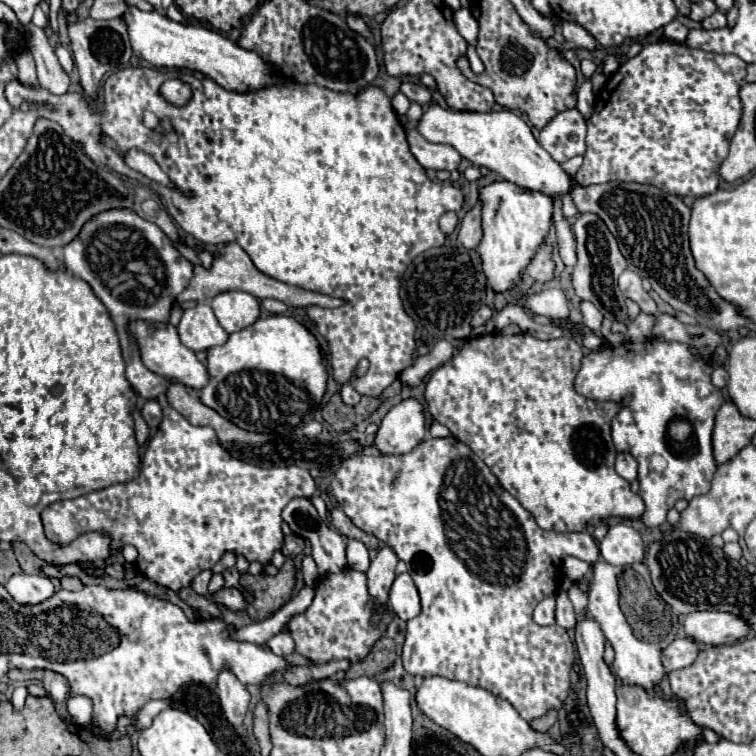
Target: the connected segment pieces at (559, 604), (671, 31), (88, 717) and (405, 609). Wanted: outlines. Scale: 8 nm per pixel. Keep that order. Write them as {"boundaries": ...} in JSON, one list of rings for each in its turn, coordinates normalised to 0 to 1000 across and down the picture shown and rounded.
{"boundaries":[[[[738,783],[735,786],[735,825],[743,831],[759,831],[762,825],[762,812],[759,812],[759,802],[751,791],[749,783]]],[[[892,24],[886,32],[878,34],[878,48],[892,56],[905,56],[910,48],[910,34],[905,32],[905,24]]],[[[93,921],[90,923],[90,942],[106,960],[122,958],[122,926],[114,921]]],[[[540,757],[524,762],[524,767],[521,767],[519,778],[516,778],[513,799],[519,802],[521,812],[526,817],[532,817],[532,820],[542,820],[542,817],[553,815],[556,788],[553,788],[548,767],[545,767],[545,762]]]]}

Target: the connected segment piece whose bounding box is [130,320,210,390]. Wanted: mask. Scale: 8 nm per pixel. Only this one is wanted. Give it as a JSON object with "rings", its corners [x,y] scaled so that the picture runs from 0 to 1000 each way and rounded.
{"rings":[[[180,423],[180,426],[172,429],[172,437],[183,447],[188,479],[190,479],[190,484],[198,492],[204,492],[204,495],[209,495],[214,500],[222,500],[222,503],[241,505],[243,511],[257,513],[257,516],[267,516],[275,508],[275,503],[278,503],[275,487],[259,474],[259,468],[251,460],[246,460],[238,452],[235,439],[233,439],[230,431],[225,431],[225,429],[220,429],[220,431],[204,431],[204,429],[193,429],[188,423]]]}

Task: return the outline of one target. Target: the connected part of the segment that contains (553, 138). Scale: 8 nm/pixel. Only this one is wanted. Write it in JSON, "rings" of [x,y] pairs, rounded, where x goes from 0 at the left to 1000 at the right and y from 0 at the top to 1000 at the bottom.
{"rings":[[[759,146],[738,151],[712,180],[714,193],[735,212],[749,214],[765,204],[772,204],[775,190],[775,159]]]}

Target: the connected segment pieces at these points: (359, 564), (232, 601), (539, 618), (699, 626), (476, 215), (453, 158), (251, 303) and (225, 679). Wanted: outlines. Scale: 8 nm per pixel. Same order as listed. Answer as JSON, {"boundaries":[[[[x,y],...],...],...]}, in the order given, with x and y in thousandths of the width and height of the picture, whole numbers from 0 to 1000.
{"boundaries":[[[[460,714],[458,722],[458,738],[460,738],[460,749],[476,757],[484,757],[489,749],[489,738],[487,738],[487,728],[479,717],[474,714]]],[[[291,778],[288,783],[280,786],[280,794],[291,802],[299,802],[299,804],[307,804],[307,807],[320,807],[325,804],[325,796],[323,796],[323,788],[317,780],[312,778]]],[[[733,788],[720,791],[706,807],[706,823],[714,828],[733,825]]],[[[915,810],[905,820],[905,836],[929,852],[971,852],[995,841],[995,831],[966,810]]],[[[630,270],[624,272],[616,286],[608,294],[608,304],[606,304],[606,320],[614,328],[630,328],[632,320],[638,317],[638,296],[635,296],[635,286],[638,286],[638,272]]],[[[548,167],[537,169],[540,177],[540,188],[545,196],[545,204],[550,206],[550,212],[569,225],[603,225],[611,214],[611,206],[598,196],[598,193],[587,193],[587,190],[571,190],[563,183],[558,183],[553,177],[553,172]]],[[[294,386],[278,399],[294,434],[307,442],[333,431],[344,418],[344,399],[325,386]]],[[[296,886],[288,894],[288,923],[291,923],[291,937],[299,947],[299,952],[310,963],[317,963],[320,952],[328,942],[331,918],[328,918],[325,907],[302,886]]]]}

